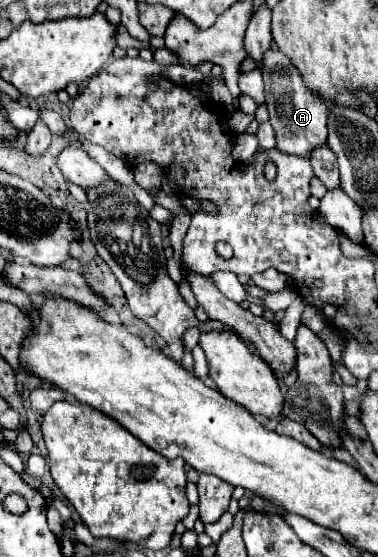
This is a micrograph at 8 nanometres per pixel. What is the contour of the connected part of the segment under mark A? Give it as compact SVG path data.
M272 45L270 51L264 55L264 93L266 107L270 113L270 125L274 127L276 135L276 149L280 149L280 153L308 157L314 151L314 147L326 143L328 137L326 105L310 93L296 67L290 65L288 57L282 55L276 49L276 45Z

